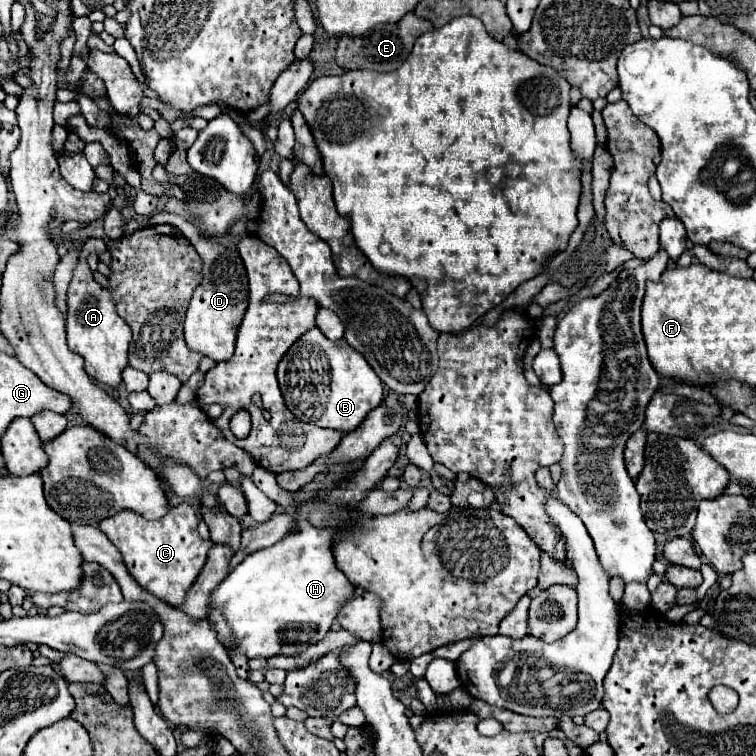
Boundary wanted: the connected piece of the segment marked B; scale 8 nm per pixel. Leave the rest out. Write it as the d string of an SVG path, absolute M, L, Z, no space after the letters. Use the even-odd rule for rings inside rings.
M318 327L304 333L284 353L284 357L278 365L278 383L280 383L280 391L284 395L288 409L298 419L302 419L306 423L314 423L318 427L336 429L340 433L350 433L350 431L358 429L362 425L362 421L366 419L366 415L370 411L374 411L384 399L384 385L382 385L382 381L378 381L378 375L374 373L374 369L370 369L370 365L366 365L366 359L360 353L354 353L354 349L350 349L350 345L346 345L344 339L338 343L328 341ZM312 411L322 411L322 415L312 421Z

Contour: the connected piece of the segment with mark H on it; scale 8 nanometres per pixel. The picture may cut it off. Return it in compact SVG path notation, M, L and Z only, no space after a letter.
M298 515L302 529L294 537L254 551L212 589L210 607L218 607L234 635L230 653L240 653L248 659L298 655L326 637L340 605L352 599L354 591L354 585L334 565L330 553L338 519L328 523L328 527L318 529Z

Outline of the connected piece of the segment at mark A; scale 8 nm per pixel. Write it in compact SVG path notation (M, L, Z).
M90 237L82 245L76 267L72 271L72 281L68 285L66 331L68 331L68 347L84 357L86 373L100 383L116 387L122 381L120 377L122 369L128 365L128 345L132 341L132 333L130 333L130 325L114 311L116 303L110 291L94 281L94 275L88 267L88 257L94 253L100 255L106 249L108 249L106 241L100 237Z

